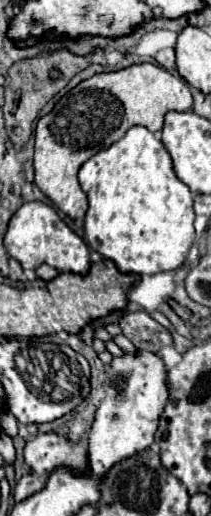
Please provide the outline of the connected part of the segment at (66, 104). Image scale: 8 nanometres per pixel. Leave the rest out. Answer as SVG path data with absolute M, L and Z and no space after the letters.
M151 63L131 65L81 81L79 87L57 101L49 115L37 121L33 159L37 187L71 219L85 217L87 197L77 181L77 173L87 159L105 147L105 133L109 133L109 145L125 137L135 125L143 125L155 133L163 129L167 111L189 111L191 105L189 83Z

